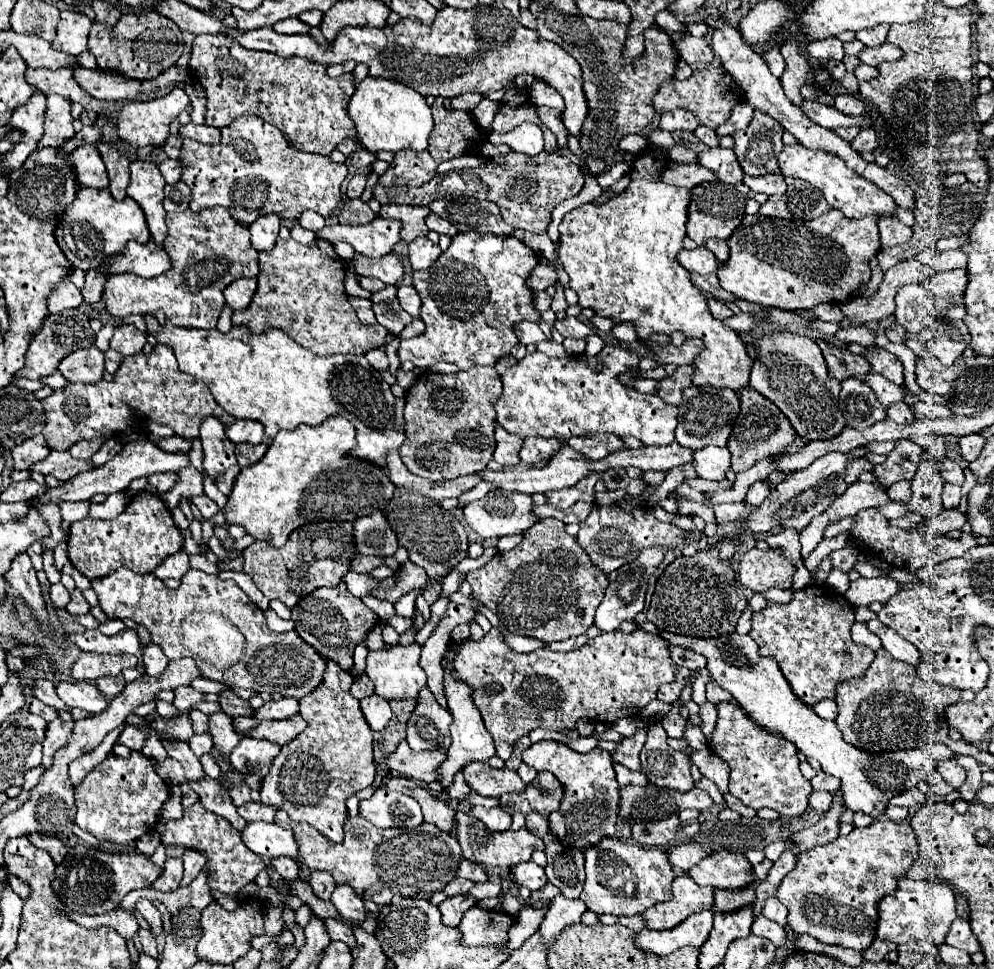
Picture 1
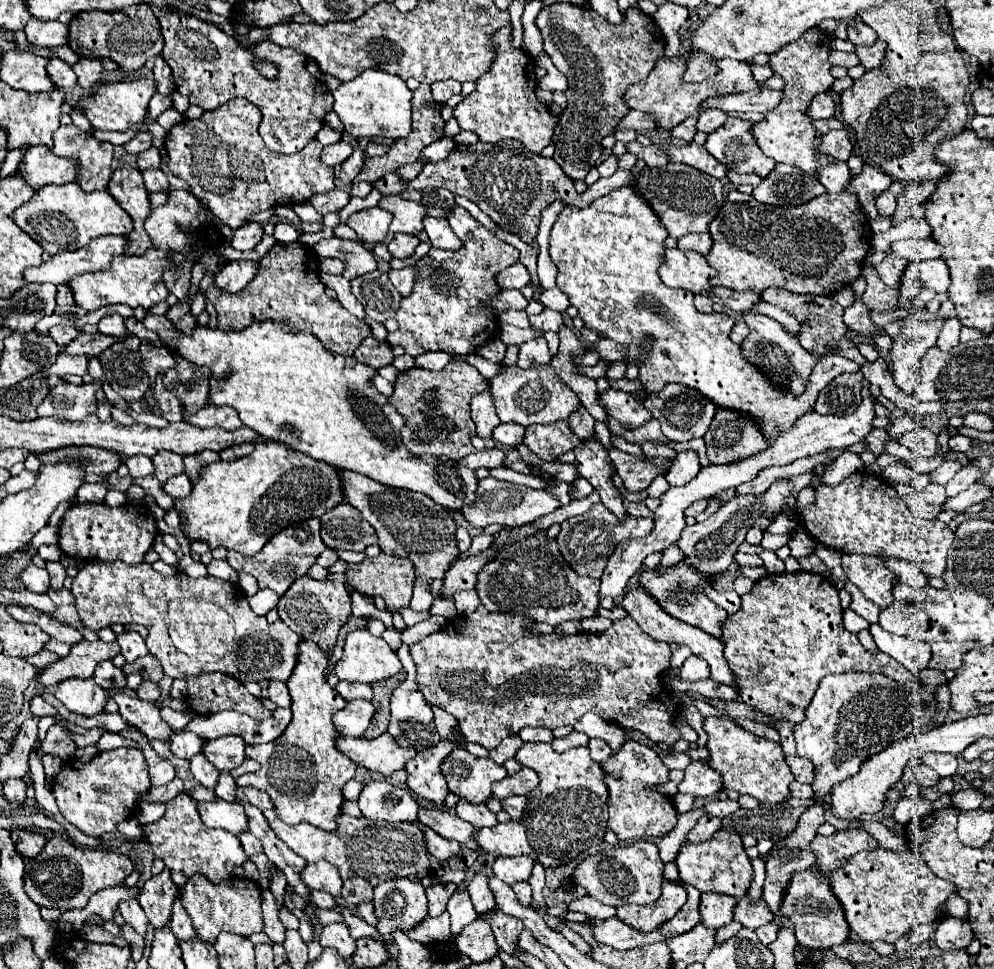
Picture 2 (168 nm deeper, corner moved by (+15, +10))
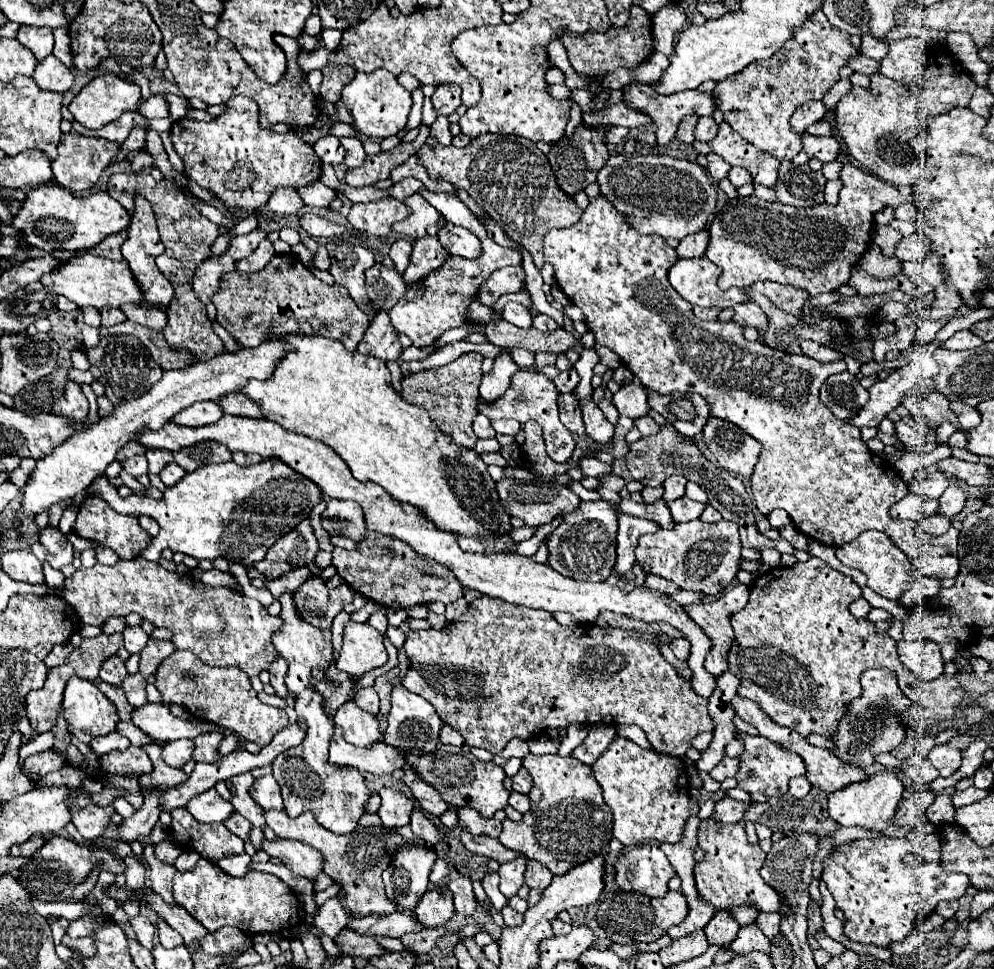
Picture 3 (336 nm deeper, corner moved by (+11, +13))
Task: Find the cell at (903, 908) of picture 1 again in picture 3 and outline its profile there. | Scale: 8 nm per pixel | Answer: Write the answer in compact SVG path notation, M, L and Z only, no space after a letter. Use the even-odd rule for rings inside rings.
M914 831L902 839L890 839L890 837L856 839L840 847L834 847L824 859L822 879L828 891L834 895L836 905L844 911L844 935L854 943L868 943L878 947L890 947L890 943L906 939L914 929L914 925L924 917L928 917L940 901L960 899L970 885L968 875L950 873L940 867L940 835L938 833L924 835L920 831ZM908 853L916 855L918 861L914 865L904 863L904 855Z

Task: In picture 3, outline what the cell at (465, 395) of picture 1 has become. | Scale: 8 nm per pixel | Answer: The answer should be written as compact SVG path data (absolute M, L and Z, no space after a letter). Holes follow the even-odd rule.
M464 353L456 361L436 367L436 369L426 369L416 375L406 375L402 377L402 397L404 401L408 399L414 405L420 405L428 411L430 419L438 425L442 433L448 433L454 437L454 441L462 447L474 449L476 445L476 435L472 431L472 421L478 415L476 409L476 399L478 399L478 385L482 379L482 355L480 353Z

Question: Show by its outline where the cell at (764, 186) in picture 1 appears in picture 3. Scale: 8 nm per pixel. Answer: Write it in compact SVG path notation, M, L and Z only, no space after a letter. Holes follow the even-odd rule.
M732 167L730 173L728 173L728 179L730 179L730 183L732 183L736 189L742 187L744 183L752 183L750 173L746 173L746 169L742 169L742 167Z

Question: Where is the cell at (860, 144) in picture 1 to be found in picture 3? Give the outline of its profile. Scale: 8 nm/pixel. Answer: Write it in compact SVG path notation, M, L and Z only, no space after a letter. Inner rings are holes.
M804 133L802 135L802 151L808 157L816 157L822 163L830 163L836 159L840 145L834 137L814 137L814 135Z

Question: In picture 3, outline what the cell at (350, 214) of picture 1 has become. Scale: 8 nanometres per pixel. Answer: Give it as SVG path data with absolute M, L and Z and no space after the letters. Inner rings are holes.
M314 181L312 185L306 185L306 187L298 189L298 195L302 197L304 205L316 207L316 209L328 207L330 201L336 197L336 193L330 187L326 187L322 181Z

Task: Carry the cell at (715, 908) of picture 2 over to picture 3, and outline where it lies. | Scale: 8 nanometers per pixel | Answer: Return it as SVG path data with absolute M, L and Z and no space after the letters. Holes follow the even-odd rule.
M718 911L710 923L704 927L706 939L710 945L722 945L722 947L730 947L730 943L736 939L738 935L738 923L732 919L732 915L728 911Z

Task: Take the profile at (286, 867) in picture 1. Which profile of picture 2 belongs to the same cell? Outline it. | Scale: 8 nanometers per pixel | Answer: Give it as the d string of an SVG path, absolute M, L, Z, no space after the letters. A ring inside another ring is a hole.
M244 832L244 836L238 836L240 842L242 842L242 848L248 856L256 856L256 854L262 854L262 844L260 840L256 840L256 836L252 836L250 832Z

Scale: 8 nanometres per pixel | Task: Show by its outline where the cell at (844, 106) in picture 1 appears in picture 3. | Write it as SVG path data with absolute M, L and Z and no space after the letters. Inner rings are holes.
M808 101L800 107L796 107L794 115L790 117L790 127L798 133L804 133L808 129L808 125L820 121L822 117L826 117L826 107L822 105L822 101Z

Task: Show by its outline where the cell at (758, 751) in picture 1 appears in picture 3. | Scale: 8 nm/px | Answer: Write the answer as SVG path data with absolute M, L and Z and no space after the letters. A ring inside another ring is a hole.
M736 733L736 735L744 741L744 747L746 747L744 753L740 755L740 759L742 759L740 771L736 773L738 787L744 789L746 793L762 793L766 797L780 797L788 791L788 781L792 777L806 775L806 763L798 753L794 753L778 743L772 743L760 735L758 737L752 737L746 733Z

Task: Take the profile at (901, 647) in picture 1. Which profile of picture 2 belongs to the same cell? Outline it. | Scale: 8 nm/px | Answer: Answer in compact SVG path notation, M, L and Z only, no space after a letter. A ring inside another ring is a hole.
M870 624L868 630L874 636L876 646L884 654L888 654L896 662L900 662L910 674L918 674L922 668L928 666L928 660L930 660L930 654L932 654L928 644L912 640L912 638L890 634L884 628L880 628L880 624Z

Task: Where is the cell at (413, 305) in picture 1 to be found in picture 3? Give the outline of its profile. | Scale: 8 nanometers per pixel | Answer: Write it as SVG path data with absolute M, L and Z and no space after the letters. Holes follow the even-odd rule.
M426 235L422 239L414 241L414 249L412 249L412 257L410 257L410 265L406 269L406 273L402 275L404 281L412 283L418 281L422 277L426 277L430 271L438 269L446 257L450 253L442 247L442 243L438 241L438 237L434 235Z

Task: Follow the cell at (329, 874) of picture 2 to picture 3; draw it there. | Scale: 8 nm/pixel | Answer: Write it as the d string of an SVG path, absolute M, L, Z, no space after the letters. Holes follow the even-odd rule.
M264 839L262 851L266 851L270 857L278 857L288 869L302 877L316 879L316 875L322 871L322 857L312 849L310 845L304 845L294 839Z

